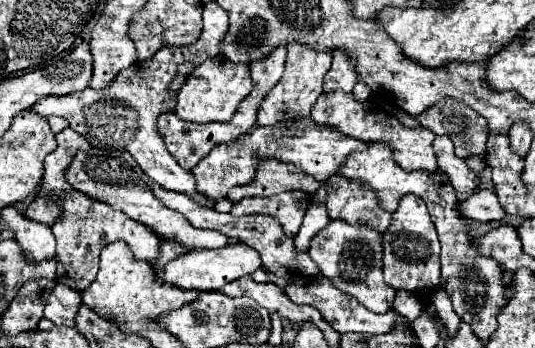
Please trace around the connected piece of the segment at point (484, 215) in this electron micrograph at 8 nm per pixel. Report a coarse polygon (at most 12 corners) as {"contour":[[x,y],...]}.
{"contour":[[491,190],[471,194],[457,210],[465,218],[503,220],[505,210]]}

